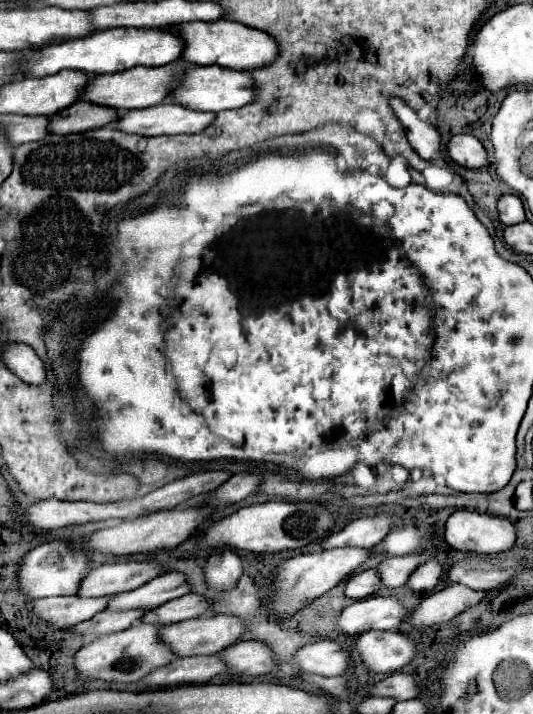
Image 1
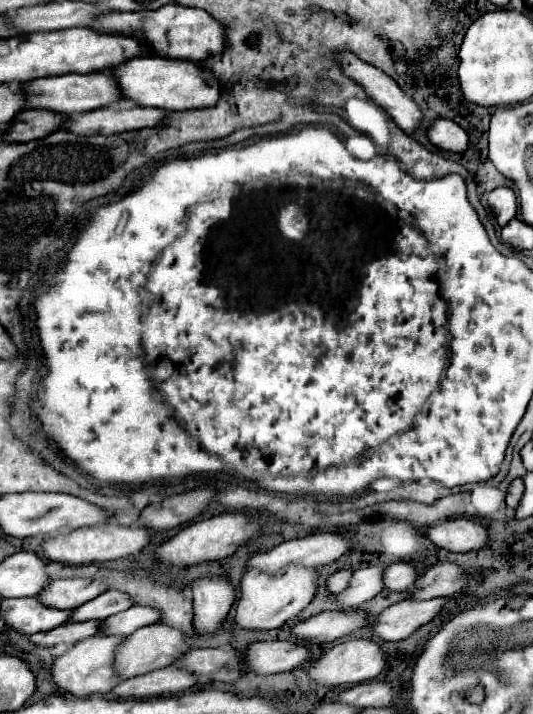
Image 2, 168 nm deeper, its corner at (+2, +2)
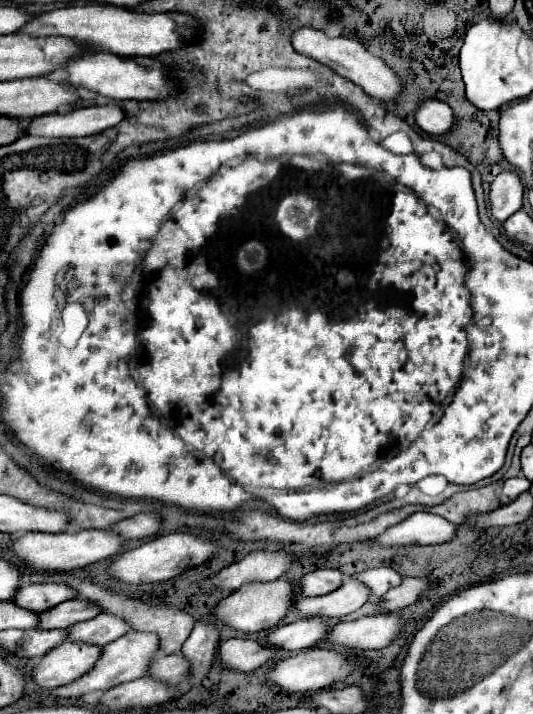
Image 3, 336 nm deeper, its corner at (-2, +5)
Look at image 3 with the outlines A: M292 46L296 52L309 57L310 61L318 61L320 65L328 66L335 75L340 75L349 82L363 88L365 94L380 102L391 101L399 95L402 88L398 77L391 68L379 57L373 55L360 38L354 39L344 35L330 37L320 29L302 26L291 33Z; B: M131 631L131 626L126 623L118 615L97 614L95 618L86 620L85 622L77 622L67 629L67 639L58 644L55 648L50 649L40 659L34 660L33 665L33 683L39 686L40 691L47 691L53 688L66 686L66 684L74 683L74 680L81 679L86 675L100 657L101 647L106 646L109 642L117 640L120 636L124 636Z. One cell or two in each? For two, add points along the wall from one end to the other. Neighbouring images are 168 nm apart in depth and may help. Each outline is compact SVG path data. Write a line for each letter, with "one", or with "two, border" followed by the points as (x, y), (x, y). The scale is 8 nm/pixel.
A: one
B: two, border (66, 639), (91, 643), (100, 647)

